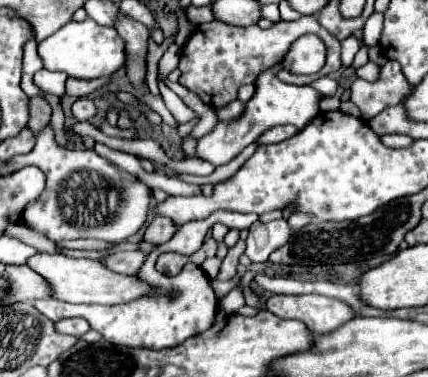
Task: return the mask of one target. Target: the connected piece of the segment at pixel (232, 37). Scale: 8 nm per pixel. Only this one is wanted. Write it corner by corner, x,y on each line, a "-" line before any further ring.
300,17
298,21
292,21
292,23
280,21
280,23
274,23
270,29
260,29
258,25
228,27
224,23
210,21
210,23
198,25
196,33
192,33
192,37
182,47
180,67
178,67
182,75
178,83
190,89
192,93
196,93
202,99
202,103
212,105
214,109
222,109
234,99
238,99
238,89
242,85
254,85
262,71
276,65
284,57
292,41
304,33
316,33
318,37
324,39
324,45
328,51
326,65
322,67
322,71
314,75
290,75
288,71
280,71
280,79
282,81
316,81
320,77
326,77
338,71
340,69
340,41
328,35
328,31
320,27
314,17

